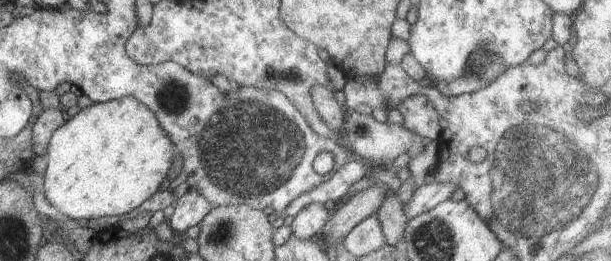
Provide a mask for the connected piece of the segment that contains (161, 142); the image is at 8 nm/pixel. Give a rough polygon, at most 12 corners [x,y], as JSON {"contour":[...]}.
{"contour":[[126,97],[51,136],[46,200],[121,217],[166,188],[178,147]]}

